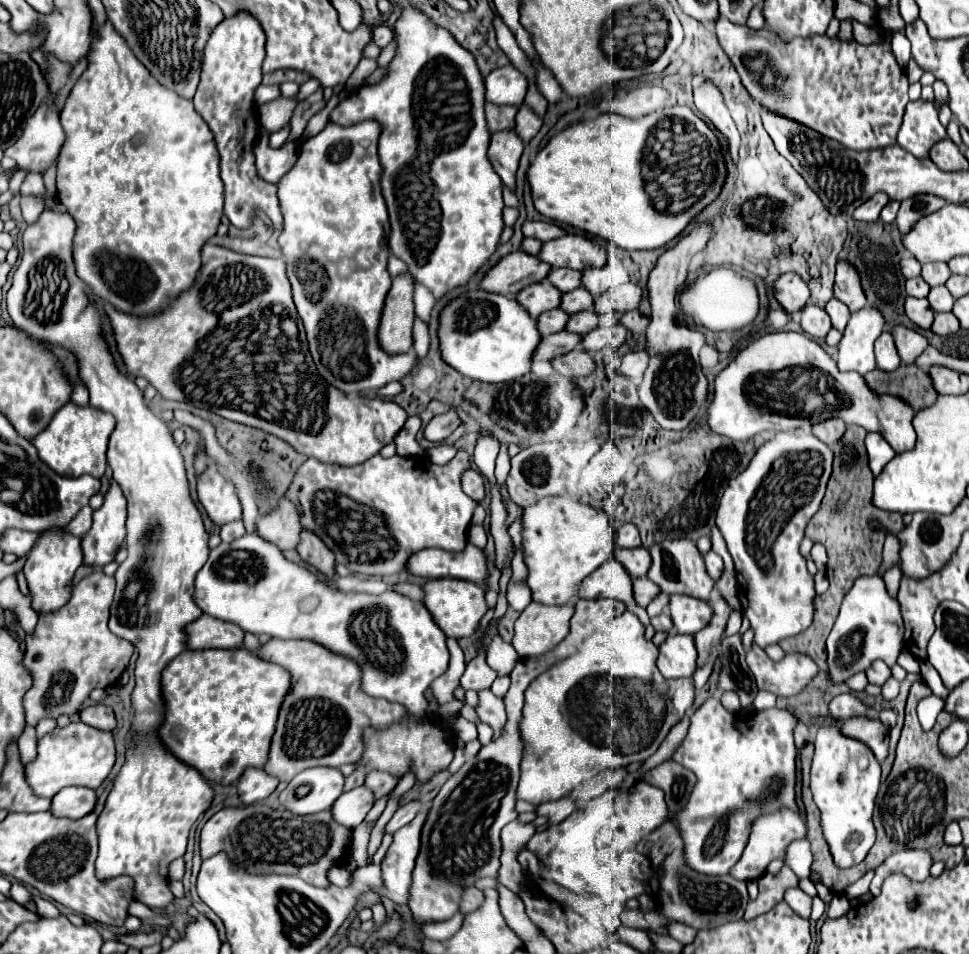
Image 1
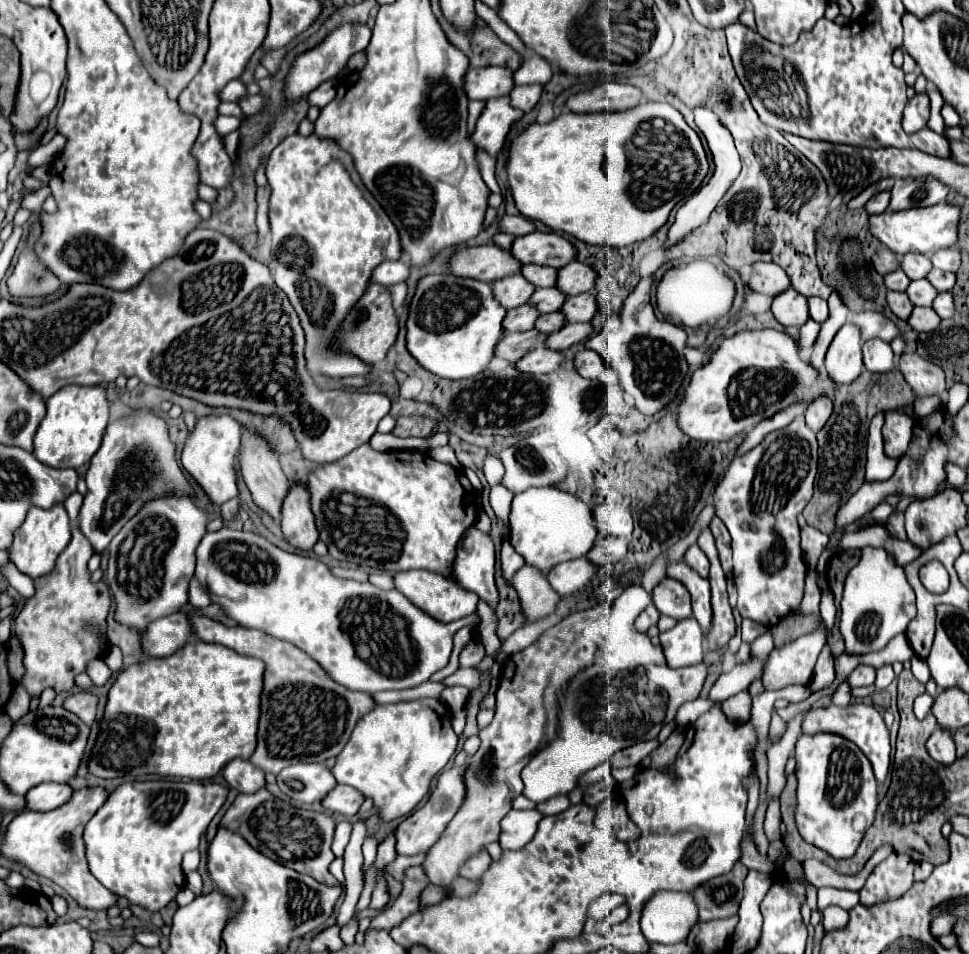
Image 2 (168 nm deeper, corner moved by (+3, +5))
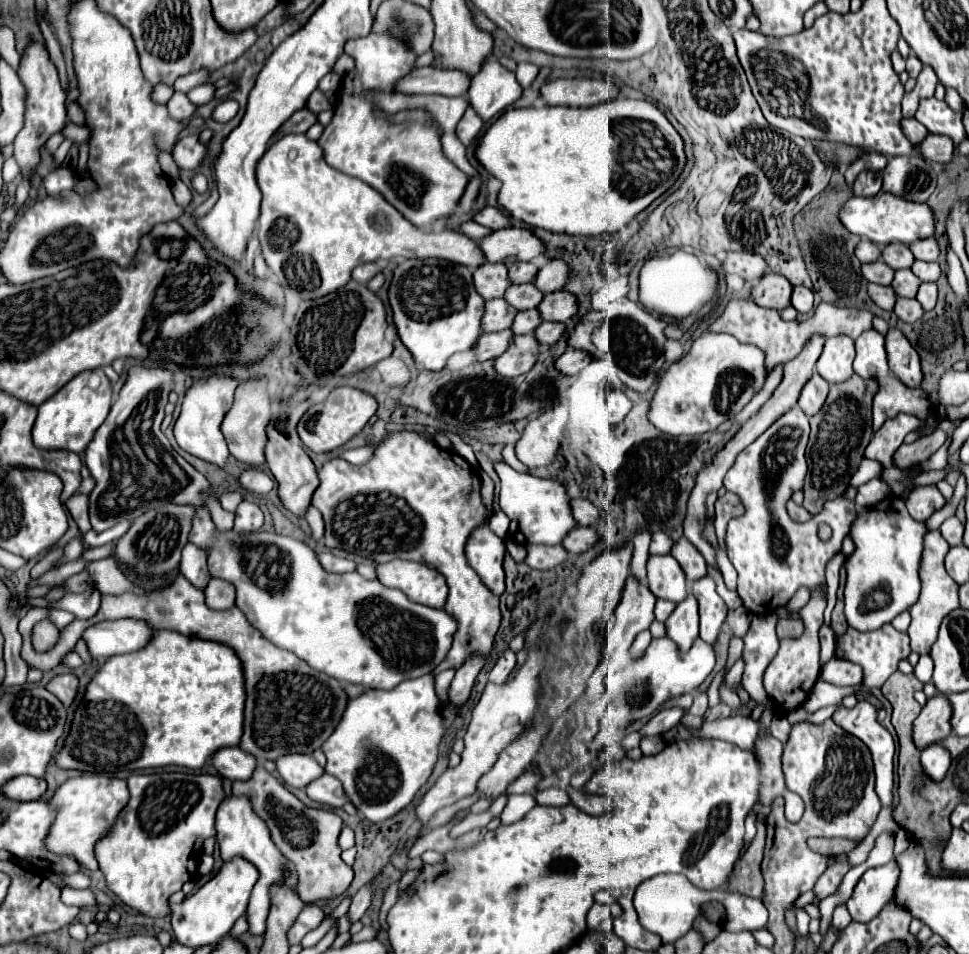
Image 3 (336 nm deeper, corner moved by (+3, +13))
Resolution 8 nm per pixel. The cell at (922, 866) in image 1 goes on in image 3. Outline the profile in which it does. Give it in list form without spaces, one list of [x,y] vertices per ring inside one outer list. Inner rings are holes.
[[[896,861],[868,869],[858,885],[854,887],[852,897],[846,901],[846,909],[852,915],[852,921],[866,923],[878,915],[878,911],[892,899],[900,869]]]

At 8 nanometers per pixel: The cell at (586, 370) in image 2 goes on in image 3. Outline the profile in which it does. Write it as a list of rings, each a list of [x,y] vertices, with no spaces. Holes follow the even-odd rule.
[[[568,347],[554,363],[554,367],[562,373],[562,375],[576,375],[580,373],[588,363],[592,361],[592,357],[586,351],[578,351]]]

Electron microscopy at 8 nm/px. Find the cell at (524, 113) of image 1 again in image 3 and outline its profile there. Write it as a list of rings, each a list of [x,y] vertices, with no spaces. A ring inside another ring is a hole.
[[[518,63],[516,79],[518,79],[518,83],[522,87],[528,87],[534,81],[536,75],[538,75],[538,67],[536,65],[532,65],[532,63]]]

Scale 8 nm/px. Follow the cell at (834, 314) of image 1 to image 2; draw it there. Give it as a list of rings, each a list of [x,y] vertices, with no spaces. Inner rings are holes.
[[[808,297],[808,307],[810,307],[810,319],[822,323],[828,319],[828,303],[820,297]]]

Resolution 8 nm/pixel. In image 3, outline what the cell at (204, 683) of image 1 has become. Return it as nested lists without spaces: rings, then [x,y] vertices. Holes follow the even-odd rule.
[[[156,631],[142,651],[116,655],[104,661],[94,673],[82,703],[76,705],[72,725],[64,745],[52,755],[54,763],[64,769],[90,773],[138,771],[148,767],[180,765],[200,769],[212,753],[222,747],[236,747],[244,721],[244,673],[242,663],[232,649],[216,641],[186,637],[176,631]]]

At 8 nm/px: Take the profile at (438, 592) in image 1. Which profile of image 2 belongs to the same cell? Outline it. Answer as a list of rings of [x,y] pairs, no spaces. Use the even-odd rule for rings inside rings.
[[[416,569],[416,571],[402,571],[394,577],[396,589],[400,593],[404,593],[416,607],[420,607],[422,611],[426,611],[430,617],[442,621],[442,623],[450,623],[456,621],[460,617],[466,617],[470,613],[476,611],[478,605],[478,595],[472,591],[466,591],[464,587],[460,587],[456,581],[440,575],[440,573],[432,573],[426,569]]]

